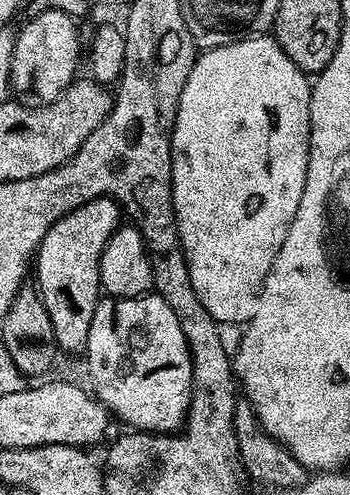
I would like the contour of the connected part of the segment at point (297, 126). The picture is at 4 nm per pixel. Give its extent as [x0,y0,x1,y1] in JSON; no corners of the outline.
[172,34,311,324]

